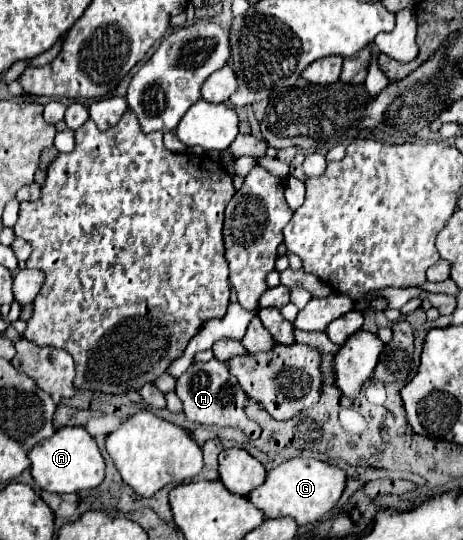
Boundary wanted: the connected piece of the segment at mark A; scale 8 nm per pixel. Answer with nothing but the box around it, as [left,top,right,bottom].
[29,426,105,494]

